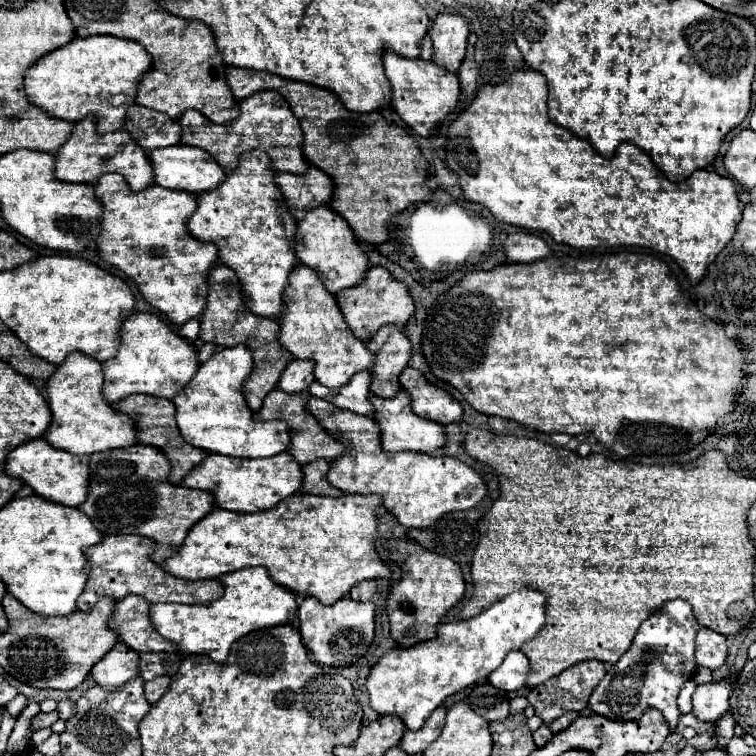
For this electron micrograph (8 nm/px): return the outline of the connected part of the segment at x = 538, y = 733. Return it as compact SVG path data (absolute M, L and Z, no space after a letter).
M543 724L543 726L539 726L539 728L533 732L533 738L535 738L535 744L541 748L541 746L545 746L545 744L553 738L553 732Z

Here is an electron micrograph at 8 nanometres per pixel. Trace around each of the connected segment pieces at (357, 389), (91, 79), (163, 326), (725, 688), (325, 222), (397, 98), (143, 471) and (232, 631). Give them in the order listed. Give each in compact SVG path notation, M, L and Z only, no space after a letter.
M363 370L359 374L355 374L345 386L341 388L325 388L319 382L313 382L309 386L309 392L317 398L329 400L335 406L341 406L345 410L357 412L357 414L365 414L365 416L373 416L373 404L369 402L369 394L371 394L371 380L373 374L369 370Z
M77 36L69 44L65 44L55 52L49 52L29 68L25 76L25 92L33 104L45 108L55 118L79 122L81 118L93 114L97 118L97 130L105 134L123 128L127 108L135 104L139 80L151 68L153 68L153 58L149 58L149 52L139 42L117 36L87 36L87 38Z
M135 312L121 326L121 350L115 358L103 362L103 394L109 402L123 400L131 394L151 394L173 400L197 374L201 362L193 342L185 340L171 324L157 314Z
M729 674L727 678L699 684L693 694L693 714L705 722L717 722L729 710L729 696L735 688L735 680L737 676Z
M319 206L313 208L297 226L297 246L295 246L297 258L317 270L323 278L323 284L327 286L327 290L331 290L333 294L357 286L363 282L367 270L369 270L369 258L367 254L361 250L353 230L349 224L345 224L345 218L341 218L341 214L337 214L331 206Z
M389 48L383 52L385 74L391 82L391 106L419 136L431 136L435 126L455 108L459 98L459 78L457 74L445 70L433 60L405 58Z
M127 446L91 456L89 496L79 506L103 534L139 534L157 540L153 562L165 562L181 546L189 530L215 508L215 496L205 490L169 482L169 458L153 446Z
M253 566L225 574L219 578L225 592L209 604L153 604L151 622L155 630L177 644L181 654L207 654L215 662L225 662L229 648L241 636L289 622L289 614L297 612L297 596L269 578L263 566Z

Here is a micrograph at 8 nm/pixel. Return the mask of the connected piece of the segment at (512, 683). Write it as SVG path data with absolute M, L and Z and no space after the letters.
M509 652L503 664L489 674L489 684L505 692L517 692L525 688L525 676L529 674L529 658L523 652Z

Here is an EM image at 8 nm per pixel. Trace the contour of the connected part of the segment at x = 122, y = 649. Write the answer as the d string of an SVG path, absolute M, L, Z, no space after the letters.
M117 642L93 666L91 680L95 680L99 686L103 686L107 690L117 690L125 682L139 676L139 670L137 670L139 658L141 658L141 654L133 654L133 650L129 650L129 646L121 646L121 642Z

